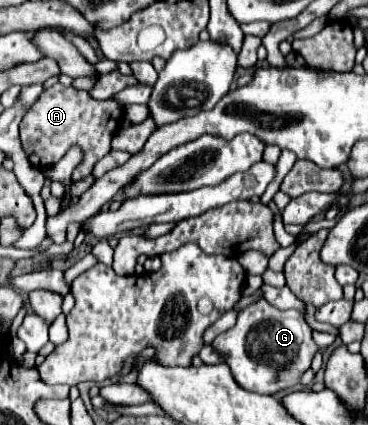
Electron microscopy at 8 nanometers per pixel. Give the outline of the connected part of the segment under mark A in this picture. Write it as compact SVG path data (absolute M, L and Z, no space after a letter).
M55 83L43 91L21 121L21 145L35 167L55 165L71 145L79 145L85 151L83 163L75 169L75 181L91 175L93 165L111 151L113 133L117 133L123 119L123 107L113 101L97 101L87 91L63 87Z

